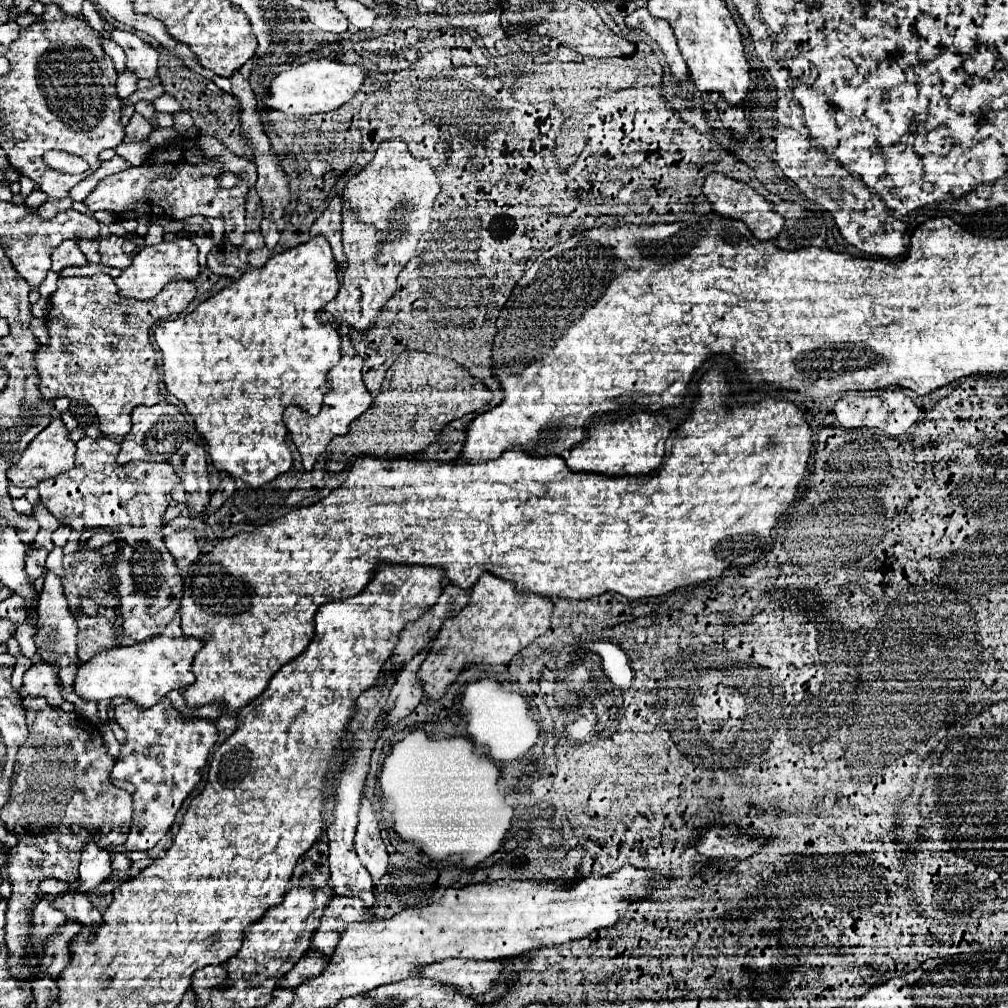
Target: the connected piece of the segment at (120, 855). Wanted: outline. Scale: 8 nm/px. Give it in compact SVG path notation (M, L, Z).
M113 852L111 858L113 858L113 862L111 862L113 870L129 870L131 868L131 860L127 858L125 852Z

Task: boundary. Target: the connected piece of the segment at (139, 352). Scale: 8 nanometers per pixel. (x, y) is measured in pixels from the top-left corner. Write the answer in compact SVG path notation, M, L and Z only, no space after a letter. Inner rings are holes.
M109 274L59 278L57 292L51 296L51 310L45 316L49 344L39 344L33 356L39 374L41 396L45 400L55 400L61 396L67 396L69 400L83 400L95 408L99 416L99 430L105 436L125 436L131 430L131 410L139 404L153 406L161 398L161 352L149 340L151 326L161 318L183 312L195 294L197 286L191 280L171 280L155 298L133 300L117 294L115 282Z

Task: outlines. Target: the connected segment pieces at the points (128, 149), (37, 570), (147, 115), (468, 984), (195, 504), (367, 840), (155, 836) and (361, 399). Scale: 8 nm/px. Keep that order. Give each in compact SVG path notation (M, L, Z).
M147 140L143 142L135 142L135 144L119 144L115 148L115 152L123 158L127 158L127 162L131 162L133 166L139 166L143 164L145 160L145 150L151 150L151 144Z
M29 548L27 556L25 556L25 570L31 582L35 582L43 570L45 570L45 558L47 558L47 550L45 548Z
M141 100L141 102L137 102L135 104L135 110L145 118L145 120L149 120L149 122L153 122L155 120L155 114L157 114L157 110L153 108L153 102L147 102L147 100Z
M443 960L439 964L427 964L419 968L419 974L431 978L443 986L453 986L465 996L475 996L489 990L503 970L503 962L485 960Z
M187 492L187 506L193 512L203 512L209 502L209 492Z
M361 800L361 810L359 810L359 826L355 834L355 850L363 866L369 870L373 876L373 882L379 882L383 874L387 872L387 860L389 854L385 850L385 842L381 840L379 824L375 820L373 808L369 800Z
M131 700L123 702L115 706L115 720L127 732L127 742L109 776L135 786L133 824L125 850L149 850L171 828L183 800L201 780L209 750L217 740L217 728L207 720L181 720L169 700L159 700L153 708L139 708Z
M345 334L341 336L341 360L339 364L329 370L329 384L331 384L331 392L327 394L329 400L323 402L323 408L317 416L309 416L303 408L299 406L287 406L285 414L283 414L283 420L285 420L285 426L303 458L303 466L305 470L311 470L315 460L325 452L325 446L329 444L329 440L337 434L345 434L349 430L349 424L359 418L373 402L369 390L365 388L363 380L361 380L361 368L363 368L363 360L361 356L355 352L353 344L351 344L351 338Z

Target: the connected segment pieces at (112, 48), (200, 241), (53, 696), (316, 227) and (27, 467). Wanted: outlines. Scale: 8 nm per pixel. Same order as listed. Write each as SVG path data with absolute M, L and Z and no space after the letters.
M97 32L97 36L99 36L99 42L103 44L103 52L107 52L107 56L113 60L116 72L119 73L125 70L126 55L123 52L123 48L119 48L111 38L105 38L99 32Z
M196 236L193 239L194 244L198 247L198 261L200 271L207 267L207 255L213 247L213 239L211 236Z
M37 662L25 672L23 690L29 696L45 698L53 708L59 708L65 702L61 686L57 682L57 668L47 662Z
M333 196L329 200L329 206L321 212L321 216L311 226L311 236L317 236L317 234L323 234L329 240L337 264L339 268L343 268L345 254L341 246L341 196Z
M51 418L51 424L39 436L35 436L35 440L21 454L19 462L9 468L7 476L15 486L31 488L31 486L37 486L37 482L41 482L45 478L71 470L73 466L75 466L75 442L69 438L65 424L59 418Z

